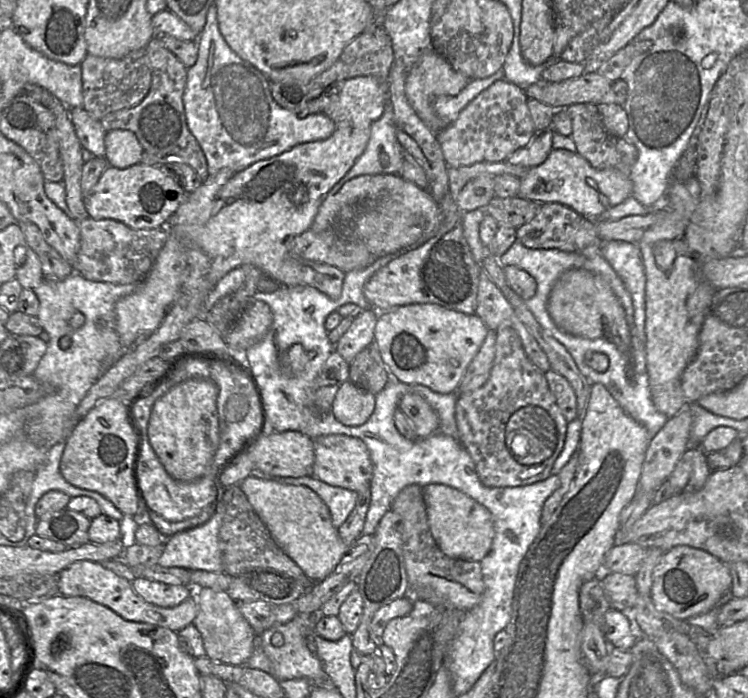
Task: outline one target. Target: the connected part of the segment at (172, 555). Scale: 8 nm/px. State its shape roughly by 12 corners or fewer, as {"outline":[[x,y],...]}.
{"outline":[[223,496],[197,527],[168,537],[162,567],[224,572]]}

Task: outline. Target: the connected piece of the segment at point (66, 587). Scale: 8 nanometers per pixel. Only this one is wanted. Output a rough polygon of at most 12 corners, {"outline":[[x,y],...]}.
{"outline":[[89,560],[59,572],[58,593],[89,598],[125,620],[175,632],[199,611],[148,603],[131,582]]}

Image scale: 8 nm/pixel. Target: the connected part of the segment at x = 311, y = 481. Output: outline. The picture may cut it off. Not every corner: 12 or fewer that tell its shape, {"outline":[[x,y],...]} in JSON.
{"outline":[[315,476],[269,477],[311,488],[329,508],[334,527],[348,518],[358,492],[330,485]]}

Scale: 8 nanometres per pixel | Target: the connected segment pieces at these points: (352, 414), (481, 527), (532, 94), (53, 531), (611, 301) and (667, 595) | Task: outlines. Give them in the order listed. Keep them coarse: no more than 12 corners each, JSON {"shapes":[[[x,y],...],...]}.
{"shapes":[[[350,380],[332,405],[347,426],[360,426],[375,410],[376,395]],[[439,483],[422,487],[430,532],[451,558],[489,552],[490,511]],[[597,71],[525,89],[556,109],[599,105],[613,82]],[[64,508],[38,518],[35,533],[67,547],[89,542],[91,519]],[[585,269],[564,272],[547,309],[563,331],[629,354],[625,310]],[[678,545],[657,562],[650,597],[688,620],[731,588],[727,564]]]}

